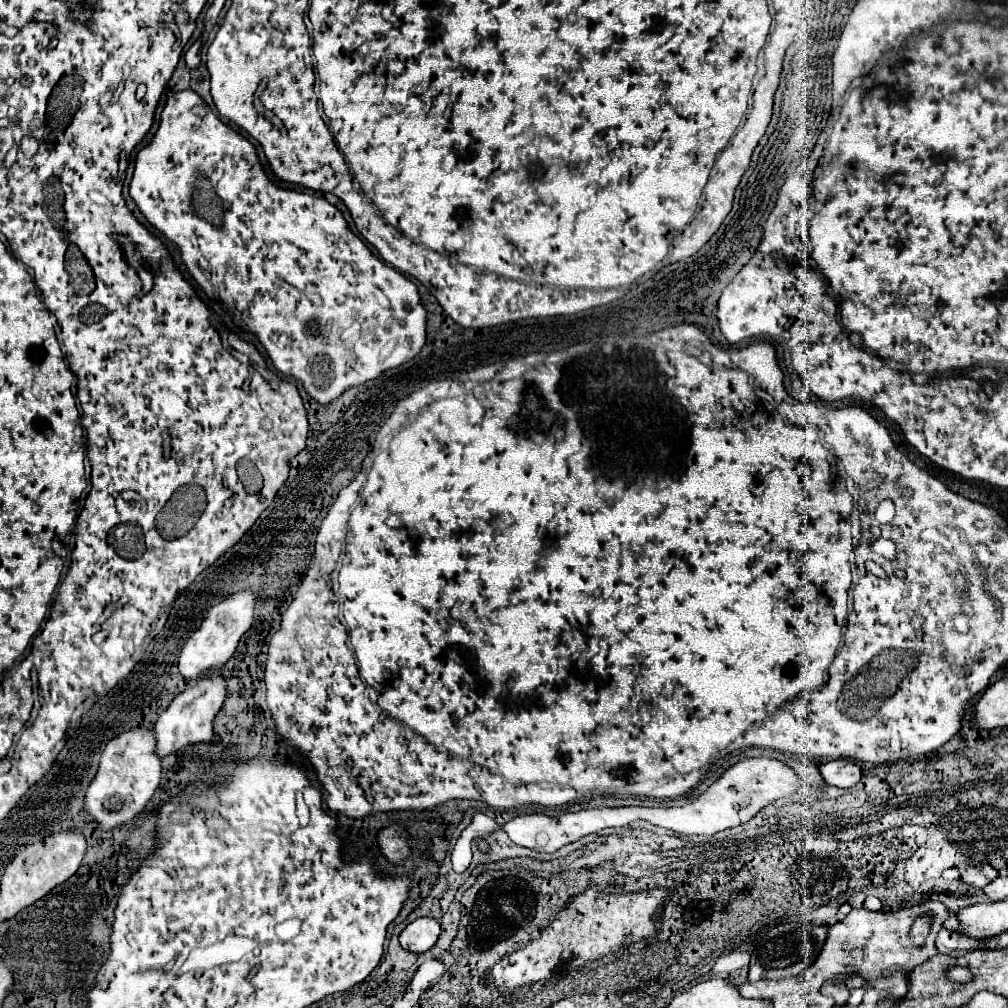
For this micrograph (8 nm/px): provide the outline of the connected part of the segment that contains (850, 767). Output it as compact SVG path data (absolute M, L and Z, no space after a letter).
M836 759L836 761L822 763L820 765L820 775L822 775L822 779L828 785L842 787L842 789L850 789L850 787L854 787L860 781L862 771L850 759Z

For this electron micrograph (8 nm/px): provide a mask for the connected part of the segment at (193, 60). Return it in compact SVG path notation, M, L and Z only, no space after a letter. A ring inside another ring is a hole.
M199 38L192 44L190 49L186 51L186 65L188 65L188 69L196 69L196 67L201 64L200 50L202 46L203 42Z

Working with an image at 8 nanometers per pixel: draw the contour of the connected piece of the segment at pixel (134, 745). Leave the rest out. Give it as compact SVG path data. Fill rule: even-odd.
M134 727L116 735L100 757L100 767L86 791L84 809L98 821L98 829L108 831L134 819L150 801L160 783L160 757L156 755L156 737L150 727Z

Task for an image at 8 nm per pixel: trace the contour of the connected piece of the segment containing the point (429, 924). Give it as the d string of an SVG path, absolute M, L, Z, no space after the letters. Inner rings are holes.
M420 917L404 927L400 933L400 945L412 953L428 951L440 935L440 925L432 917Z

